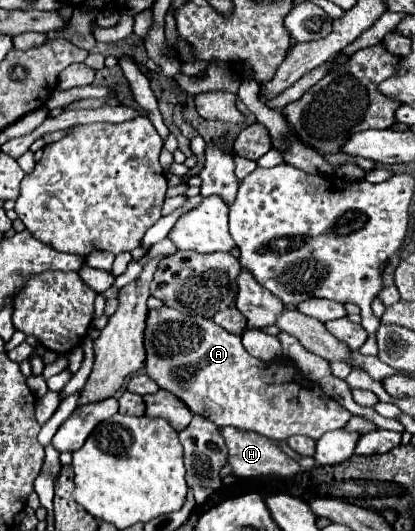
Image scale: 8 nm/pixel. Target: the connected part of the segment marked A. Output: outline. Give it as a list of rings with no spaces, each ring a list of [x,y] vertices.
[[[162,306],[158,310],[150,310],[146,318],[144,330],[144,348],[146,348],[146,372],[152,380],[158,382],[160,388],[176,394],[184,404],[194,412],[202,414],[218,428],[236,426],[244,430],[254,430],[264,436],[272,436],[276,440],[288,440],[292,434],[306,434],[318,440],[328,430],[342,428],[350,420],[350,412],[342,408],[334,398],[326,396],[314,382],[298,376],[296,368],[286,362],[262,362],[250,356],[240,342],[240,334],[228,334],[222,326],[206,320],[202,316],[188,316],[174,308]]]

